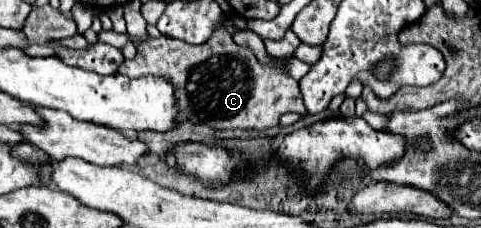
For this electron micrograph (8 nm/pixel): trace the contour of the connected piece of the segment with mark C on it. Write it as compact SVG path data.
M216 26L216 34L200 46L178 42L168 36L148 36L142 42L132 38L132 42L136 46L136 56L124 60L118 72L128 78L148 74L170 78L184 118L194 124L204 124L214 130L266 130L278 126L278 118L286 112L306 114L298 82L282 68L280 58L262 64L250 48L234 44L232 34L224 30L224 26Z

